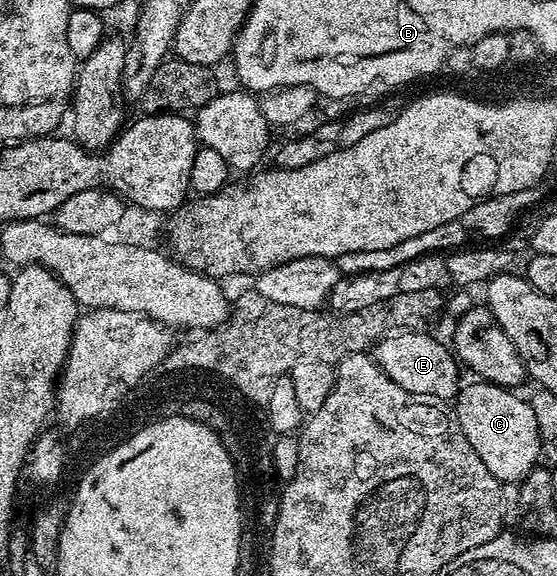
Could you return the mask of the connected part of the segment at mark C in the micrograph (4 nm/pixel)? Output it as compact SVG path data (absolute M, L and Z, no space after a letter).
M486 382L464 383L457 393L457 399L453 404L453 411L465 438L469 438L469 446L477 450L477 458L485 462L485 466L492 470L499 468L523 468L530 470L540 463L541 441L539 439L539 416L521 397L515 396L514 391L501 388L498 384Z

